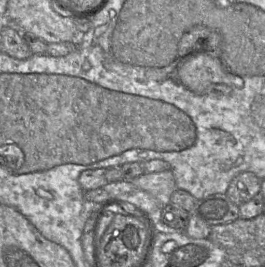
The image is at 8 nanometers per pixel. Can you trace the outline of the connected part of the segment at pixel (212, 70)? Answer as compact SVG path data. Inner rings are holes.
M194 51L183 58L177 71L179 82L197 95L208 92L218 84L241 87L241 78L229 73L221 64L219 57Z

